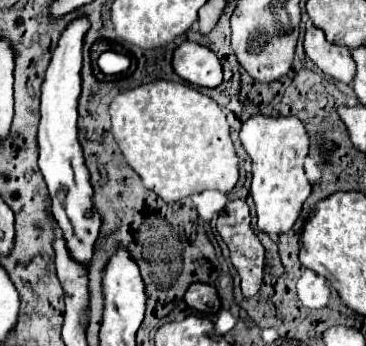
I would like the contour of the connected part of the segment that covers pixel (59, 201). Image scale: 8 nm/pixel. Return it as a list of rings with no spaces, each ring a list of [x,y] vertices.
[[[80,17],[72,21],[64,33],[60,35],[58,47],[52,55],[50,67],[46,71],[46,79],[42,83],[42,105],[40,105],[40,129],[38,129],[38,145],[40,145],[40,171],[46,179],[50,199],[52,199],[52,217],[62,231],[62,237],[66,239],[66,249],[70,251],[70,257],[78,263],[84,263],[86,267],[92,261],[94,245],[100,235],[102,217],[98,215],[98,209],[92,201],[92,183],[90,173],[84,165],[82,147],[78,143],[78,97],[80,97],[80,67],[82,67],[82,41],[88,31],[88,19]]]

